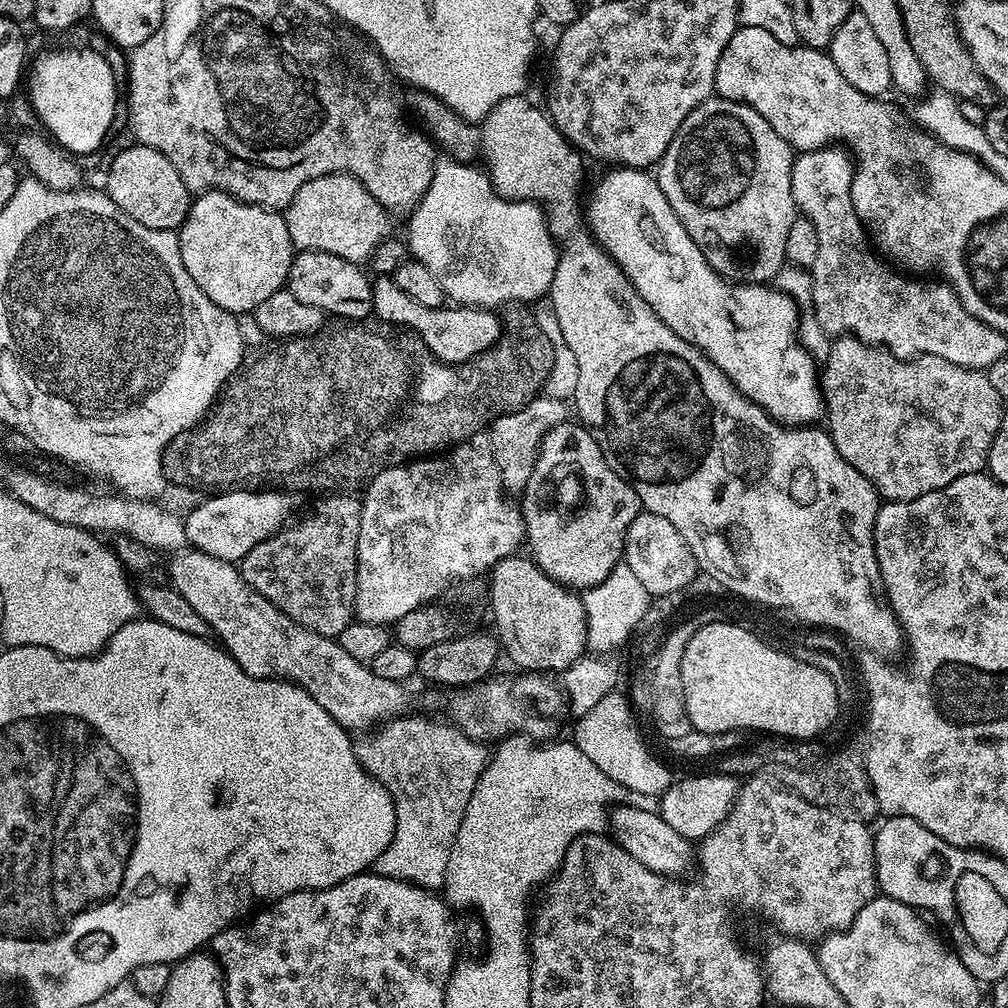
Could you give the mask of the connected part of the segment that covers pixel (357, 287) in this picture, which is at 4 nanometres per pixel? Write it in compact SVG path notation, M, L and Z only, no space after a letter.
M297 251L292 257L286 291L294 294L298 302L306 302L306 306L318 306L318 310L329 317L339 318L344 322L367 321L373 315L372 280L364 270L361 265L351 264L334 254Z

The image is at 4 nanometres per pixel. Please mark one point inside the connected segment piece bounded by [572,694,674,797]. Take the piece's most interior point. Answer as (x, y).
(607, 736)

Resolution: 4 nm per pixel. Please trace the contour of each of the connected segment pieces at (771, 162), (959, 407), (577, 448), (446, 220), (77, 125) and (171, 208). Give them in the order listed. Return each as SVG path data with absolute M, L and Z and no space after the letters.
M713 95L711 100L702 102L697 108L690 110L690 114L686 114L686 122L682 122L682 126L678 126L678 130L674 134L666 154L660 159L654 175L656 184L662 190L662 194L666 194L666 202L670 202L674 214L678 214L678 218L682 222L682 226L686 226L690 238L694 238L694 242L702 250L704 261L717 274L732 282L768 284L775 281L777 274L786 264L784 258L786 254L786 234L790 234L790 226L796 221L798 215L794 194L792 193L793 159L793 148L783 140L778 134L778 130L774 130L774 126L770 126L770 122L766 122L766 118L762 118L762 114L758 114L758 110L754 110L748 104L724 100L720 96Z
M838 336L831 341L829 356L822 362L822 371L819 373L820 391L824 393L824 411L826 413L826 431L832 437L838 454L858 474L868 479L877 493L885 501L890 500L913 500L922 494L930 494L939 488L950 486L958 478L966 474L984 472L988 466L988 455L990 446L994 446L994 434L998 434L998 426L1002 422L1002 414L1006 411L1006 404L1001 400L998 391L994 390L987 371L978 368L967 368L966 366L954 366L954 362L946 362L946 358L937 356L913 356L911 360L900 360L892 352L885 348L878 348L875 344L867 344L857 336Z
M579 422L559 424L544 435L528 479L528 487L523 489L522 496L524 534L531 559L536 561L537 566L550 579L573 590L598 586L614 570L616 564L621 562L624 536L635 516L642 511L638 494L634 494L632 487L618 478L614 470L610 470L595 436Z
M436 180L436 184L430 182L430 190L426 190L422 202L410 213L406 223L408 223L406 243L409 253L415 259L420 260L422 266L426 266L426 270L430 270L430 274L434 274L434 278L438 278L445 297L449 301L455 302L460 306L495 309L497 307L496 304L507 306L513 302L532 302L528 300L536 300L539 296L547 297L549 295L552 283L554 282L554 270L556 269L558 259L558 245L548 232L546 212L541 205L533 204L530 200L507 200L506 197L498 195L493 190L491 180L487 184L472 184L472 180Z
M88 46L44 52L33 64L31 61L26 88L27 84L28 100L37 118L44 123L43 131L59 147L77 157L99 150L100 143L107 138L116 120L118 88L118 81L114 74L110 74L110 66L102 54L92 51Z
M132 142L129 148L122 149L113 158L108 168L106 191L122 211L134 218L134 222L154 230L179 229L188 217L190 193L186 182L182 182L170 158L139 142Z

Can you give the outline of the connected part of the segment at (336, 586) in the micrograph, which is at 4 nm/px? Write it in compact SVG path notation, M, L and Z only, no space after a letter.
M328 494L300 521L258 542L238 562L242 578L295 624L339 638L356 614L356 559L362 522L361 501L352 494Z

